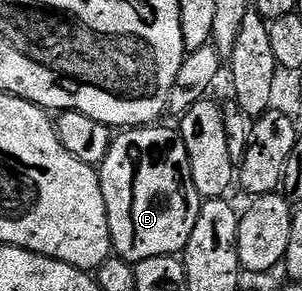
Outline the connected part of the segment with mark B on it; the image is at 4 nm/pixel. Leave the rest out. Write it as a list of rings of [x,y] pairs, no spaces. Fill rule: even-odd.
[[[150,125],[147,127],[134,127],[125,129],[114,138],[107,157],[99,164],[101,188],[103,189],[103,201],[107,205],[107,221],[109,222],[109,236],[113,242],[112,250],[116,258],[125,259],[128,263],[147,261],[147,257],[163,257],[164,255],[180,256],[184,252],[187,241],[191,237],[191,229],[195,229],[195,221],[199,217],[199,209],[202,205],[201,194],[195,189],[195,181],[191,181],[191,165],[187,157],[187,145],[183,145],[180,130],[162,125]]]

